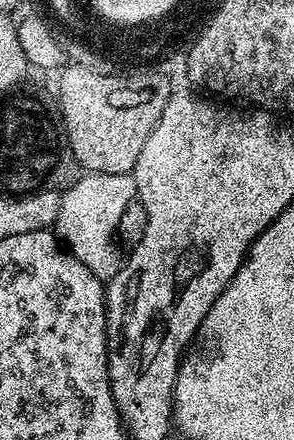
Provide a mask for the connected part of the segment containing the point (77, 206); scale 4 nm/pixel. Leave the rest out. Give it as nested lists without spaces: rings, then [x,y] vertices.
[[[88,172],[81,175],[74,186],[70,186],[60,196],[60,209],[56,215],[54,231],[66,245],[67,251],[78,258],[102,282],[111,280],[122,263],[122,252],[118,247],[116,227],[122,210],[137,199],[135,175],[102,174]]]

